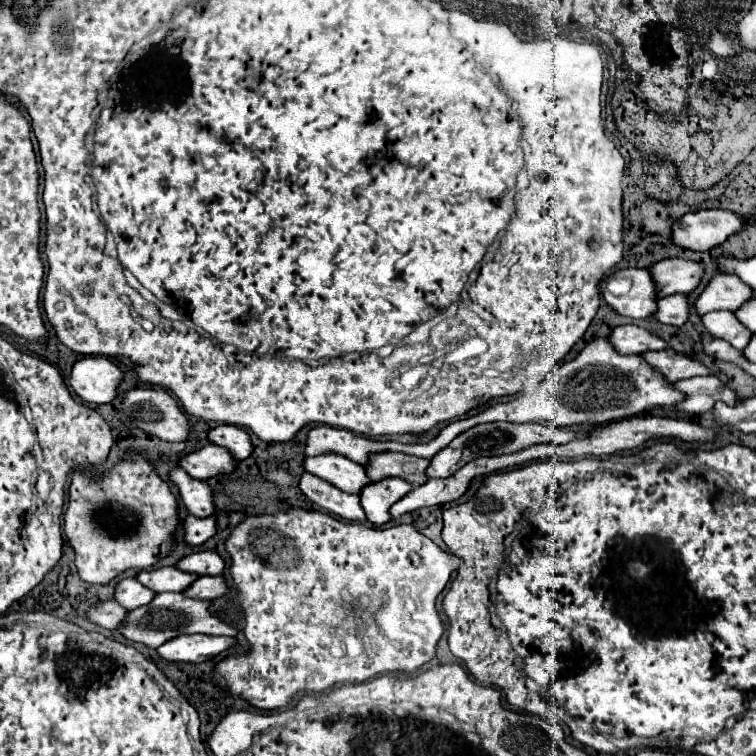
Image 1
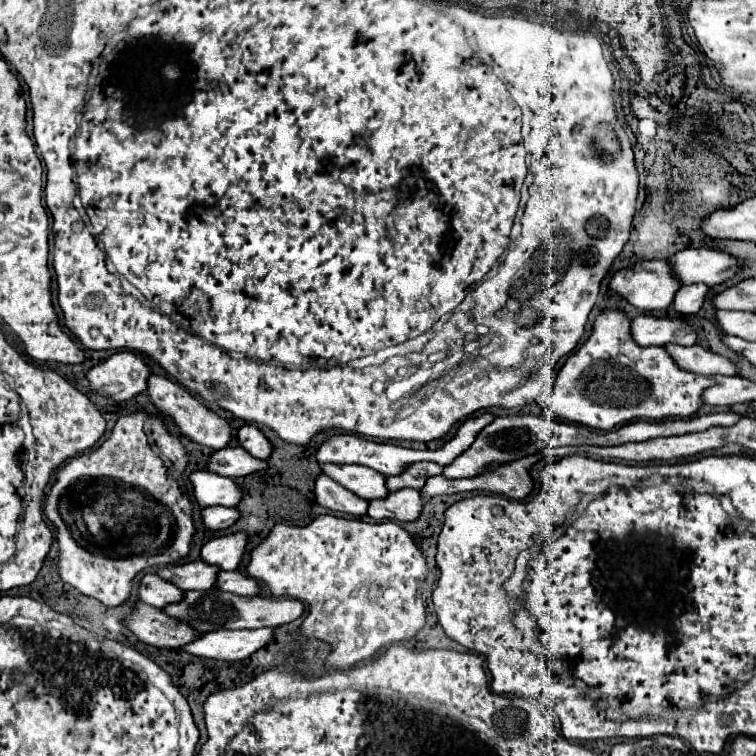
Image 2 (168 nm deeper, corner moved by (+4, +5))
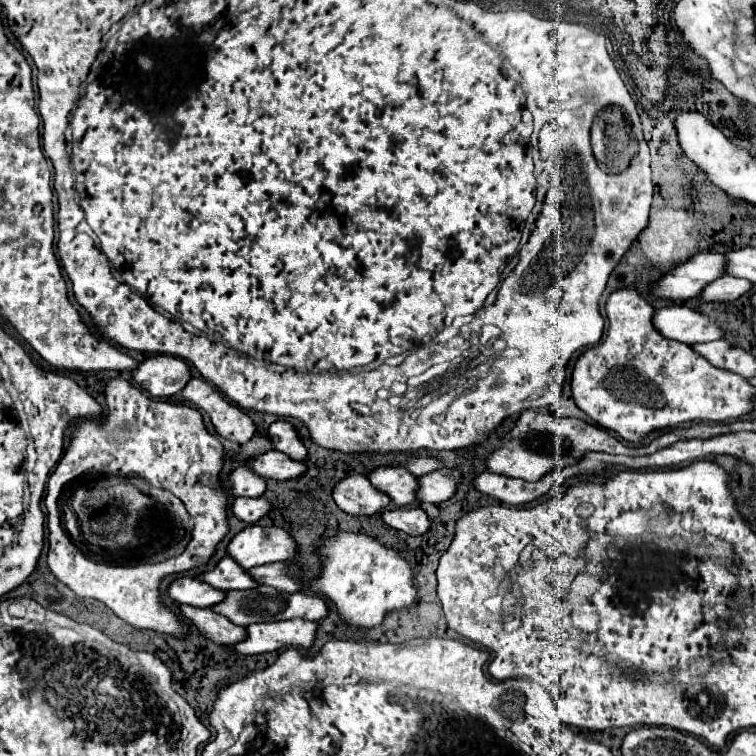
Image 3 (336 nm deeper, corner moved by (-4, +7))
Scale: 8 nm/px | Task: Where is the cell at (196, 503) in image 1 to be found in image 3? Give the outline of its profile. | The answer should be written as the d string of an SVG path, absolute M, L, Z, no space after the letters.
M238 467L236 471L232 471L228 481L234 497L260 497L266 489L266 481L246 467Z

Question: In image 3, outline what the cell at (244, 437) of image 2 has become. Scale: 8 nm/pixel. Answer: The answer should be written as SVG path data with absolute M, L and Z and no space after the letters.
M276 421L270 425L268 429L268 437L270 437L270 443L274 445L276 451L288 455L290 459L296 459L296 461L302 461L304 459L304 445L300 443L298 439L298 433L294 431L294 427L286 421Z

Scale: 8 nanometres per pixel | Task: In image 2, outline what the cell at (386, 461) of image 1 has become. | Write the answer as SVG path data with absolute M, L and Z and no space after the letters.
M416 463L416 465L410 465L402 475L396 475L396 477L388 477L386 481L386 487L390 491L400 491L400 489L422 489L426 479L432 477L432 475L442 475L442 467L436 465L436 463Z

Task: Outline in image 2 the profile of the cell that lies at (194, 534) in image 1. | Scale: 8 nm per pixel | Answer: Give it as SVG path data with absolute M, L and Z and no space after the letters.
M216 505L216 507L206 507L202 511L202 519L204 519L204 525L208 529L228 529L230 525L234 525L238 519L240 519L240 511L236 507L222 507L222 505Z

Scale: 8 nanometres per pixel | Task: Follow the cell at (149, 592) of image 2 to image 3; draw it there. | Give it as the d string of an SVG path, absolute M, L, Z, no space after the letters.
M178 577L170 583L168 597L180 605L186 603L192 607L210 607L216 601L224 599L224 591L218 591L208 583L202 583L192 577Z

